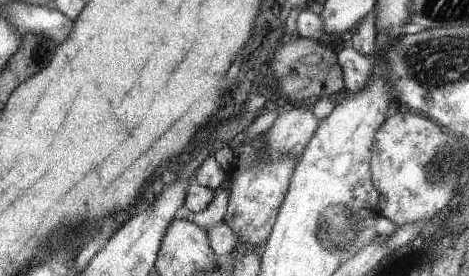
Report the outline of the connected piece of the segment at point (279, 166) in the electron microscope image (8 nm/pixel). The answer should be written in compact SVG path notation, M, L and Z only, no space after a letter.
M257 135L254 141L232 150L230 192L222 219L234 231L239 242L247 242L258 250L270 235L274 219L288 190L291 175L297 167L297 157L287 155L283 160L263 162L258 159L259 150L262 151L260 135Z

